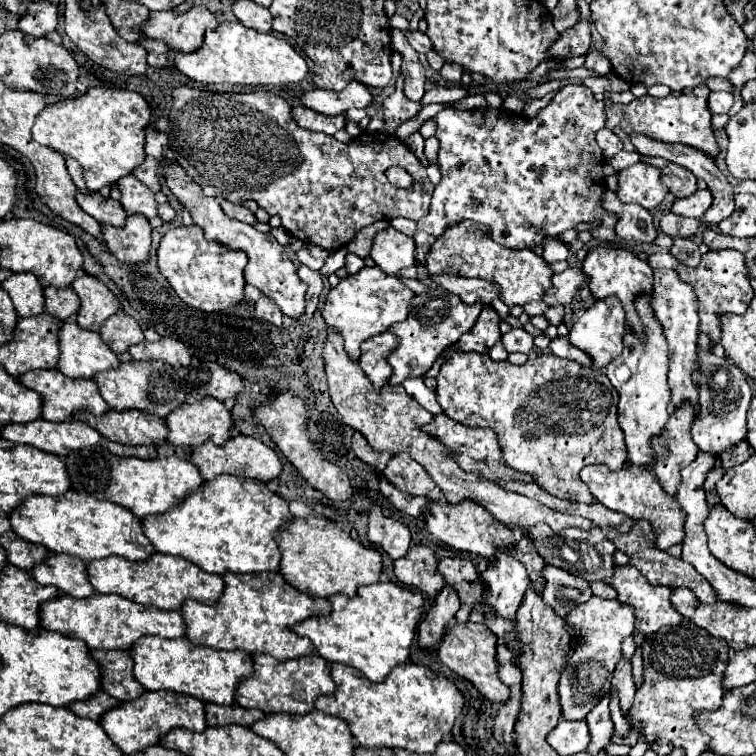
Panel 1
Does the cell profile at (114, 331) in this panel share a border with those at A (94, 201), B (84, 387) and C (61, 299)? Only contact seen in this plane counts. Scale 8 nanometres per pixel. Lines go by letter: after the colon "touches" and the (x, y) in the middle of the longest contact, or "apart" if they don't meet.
A: apart
B: apart
C: apart

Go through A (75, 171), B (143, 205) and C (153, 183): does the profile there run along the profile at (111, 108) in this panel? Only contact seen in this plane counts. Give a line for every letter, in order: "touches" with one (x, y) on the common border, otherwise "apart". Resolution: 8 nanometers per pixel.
A: touches (81, 171)
B: touches (123, 176)
C: touches (138, 165)

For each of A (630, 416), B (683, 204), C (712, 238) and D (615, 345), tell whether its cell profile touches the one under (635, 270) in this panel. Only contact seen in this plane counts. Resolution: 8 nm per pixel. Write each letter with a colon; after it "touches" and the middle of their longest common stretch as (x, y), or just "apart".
A: touches (640, 318)
B: apart
C: apart
D: touches (621, 305)

